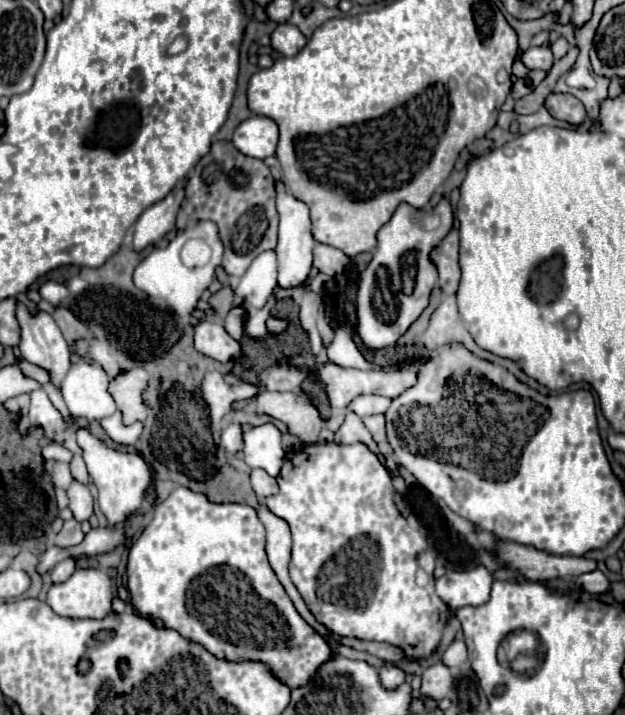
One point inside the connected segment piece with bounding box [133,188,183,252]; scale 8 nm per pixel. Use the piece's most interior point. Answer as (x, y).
(159, 219)

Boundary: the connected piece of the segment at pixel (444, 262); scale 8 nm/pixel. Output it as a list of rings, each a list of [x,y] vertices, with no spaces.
[[[453,228],[429,256],[439,274],[439,288],[443,294],[455,294],[461,278],[459,270],[459,232]]]

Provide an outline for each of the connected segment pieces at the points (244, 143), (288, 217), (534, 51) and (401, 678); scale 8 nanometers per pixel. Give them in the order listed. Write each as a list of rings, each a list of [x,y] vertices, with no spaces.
[[[251,116],[235,128],[233,146],[245,156],[265,160],[275,154],[277,138],[279,138],[279,130],[271,118]]]
[[[277,182],[277,212],[279,212],[279,240],[277,240],[277,260],[279,260],[279,278],[277,284],[283,290],[297,290],[309,278],[313,266],[313,234],[311,234],[311,220],[309,208],[299,202],[283,182]]]
[[[531,46],[521,54],[521,62],[529,70],[549,70],[553,66],[553,54],[547,46]]]
[[[383,666],[383,668],[379,668],[379,680],[381,680],[383,688],[395,690],[405,682],[405,672],[399,670],[397,666]]]

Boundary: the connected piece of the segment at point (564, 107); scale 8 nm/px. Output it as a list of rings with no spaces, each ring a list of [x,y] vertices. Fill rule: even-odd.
[[[551,92],[545,98],[543,106],[549,110],[549,114],[553,118],[569,122],[569,124],[581,124],[581,122],[587,120],[583,104],[571,94],[555,94],[555,92]]]

